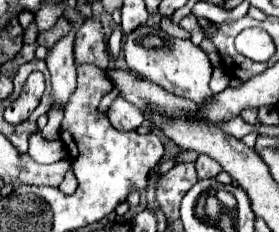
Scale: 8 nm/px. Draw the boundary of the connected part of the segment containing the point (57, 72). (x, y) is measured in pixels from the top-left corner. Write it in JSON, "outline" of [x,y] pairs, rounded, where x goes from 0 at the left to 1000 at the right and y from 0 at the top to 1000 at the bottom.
{"outline":[[[258,121],[237,155],[222,155],[194,207],[165,241],[172,302],[186,319],[186,422],[194,466],[229,457],[244,440],[244,414],[272,379],[272,267],[265,267],[265,147]]]}

